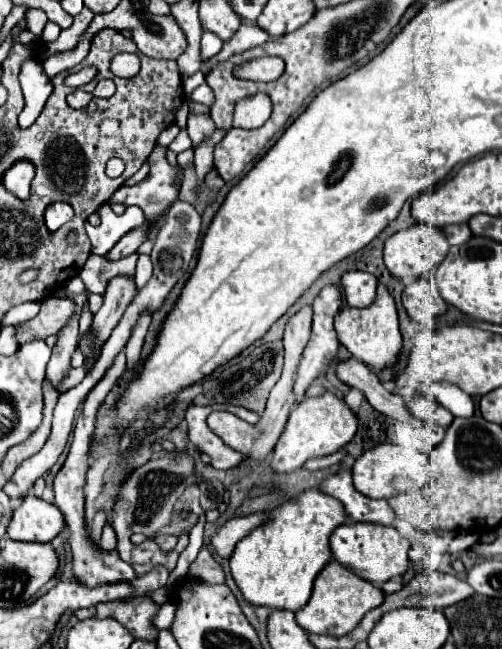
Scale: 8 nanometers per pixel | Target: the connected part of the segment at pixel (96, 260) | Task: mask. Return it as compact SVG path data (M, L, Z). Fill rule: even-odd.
M91 254L89 260L79 270L77 276L85 282L85 288L89 292L103 294L107 282L113 276L135 272L135 262L137 262L137 254L131 254L131 256L127 256L123 260L117 260L117 262L109 262L107 256L95 256L95 254Z

